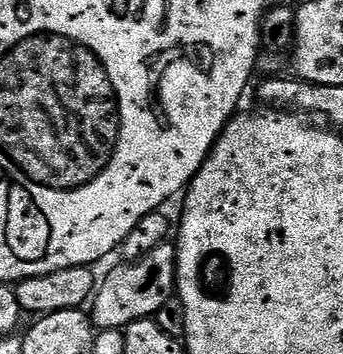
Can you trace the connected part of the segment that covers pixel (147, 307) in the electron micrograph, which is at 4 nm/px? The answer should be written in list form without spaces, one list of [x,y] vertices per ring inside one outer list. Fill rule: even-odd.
[[[166,241],[151,253],[147,253],[145,259],[139,259],[135,263],[122,262],[121,267],[117,267],[110,273],[106,279],[100,280],[95,294],[91,300],[91,318],[94,328],[106,331],[107,329],[122,330],[135,322],[136,319],[152,319],[167,305],[169,299],[174,298],[175,288],[177,286],[177,249],[172,242]]]

